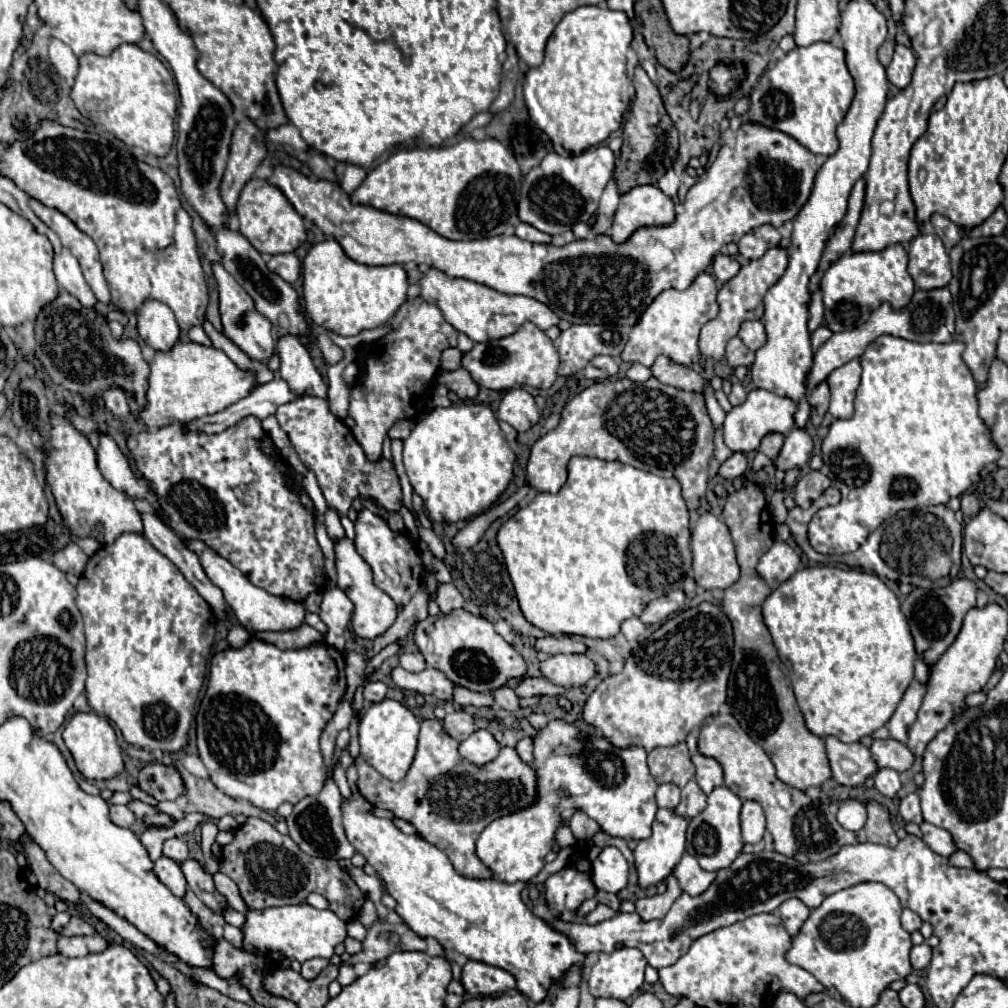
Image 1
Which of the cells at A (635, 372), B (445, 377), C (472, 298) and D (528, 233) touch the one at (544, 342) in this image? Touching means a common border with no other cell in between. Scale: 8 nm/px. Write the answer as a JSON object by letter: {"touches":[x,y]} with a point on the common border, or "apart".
{"A":"apart","B":{"touches":[471,375]},"C":{"touches":[513,332]},"D":"apart"}

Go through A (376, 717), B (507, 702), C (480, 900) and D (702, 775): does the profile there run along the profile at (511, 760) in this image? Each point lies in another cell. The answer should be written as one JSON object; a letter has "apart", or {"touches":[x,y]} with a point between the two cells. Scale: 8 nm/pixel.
{"A":{"touches":[409,767]},"B":"apart","C":{"touches":[450,860]},"D":"apart"}

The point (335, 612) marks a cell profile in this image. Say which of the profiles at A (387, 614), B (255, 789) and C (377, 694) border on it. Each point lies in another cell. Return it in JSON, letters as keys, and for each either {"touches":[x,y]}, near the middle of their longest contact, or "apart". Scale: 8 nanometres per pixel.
{"A":{"touches":[351,602]},"B":{"touches":[333,647]},"C":"apart"}

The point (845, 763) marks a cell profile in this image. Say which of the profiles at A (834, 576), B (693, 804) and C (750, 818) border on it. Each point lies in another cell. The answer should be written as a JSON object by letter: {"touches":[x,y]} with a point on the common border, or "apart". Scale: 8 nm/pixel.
{"A":{"touches":[841,740]},"B":"apart","C":"apart"}

